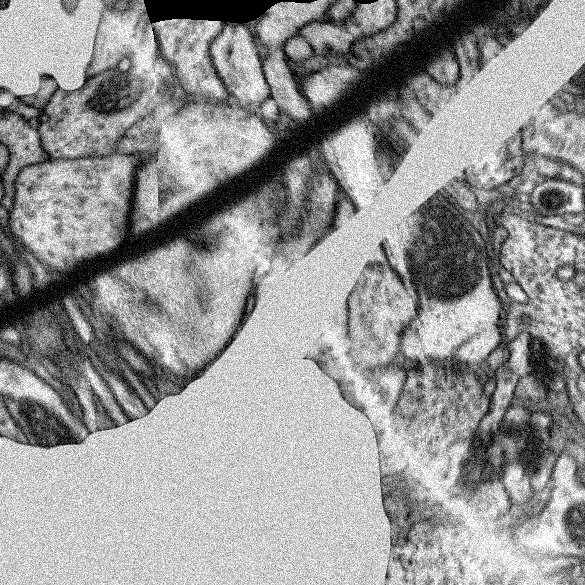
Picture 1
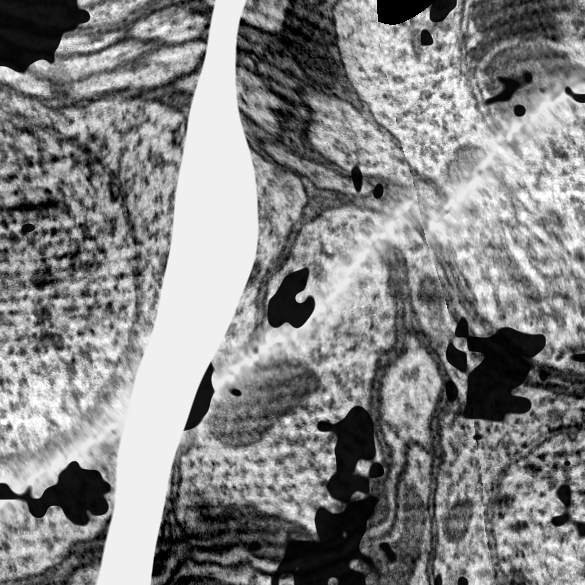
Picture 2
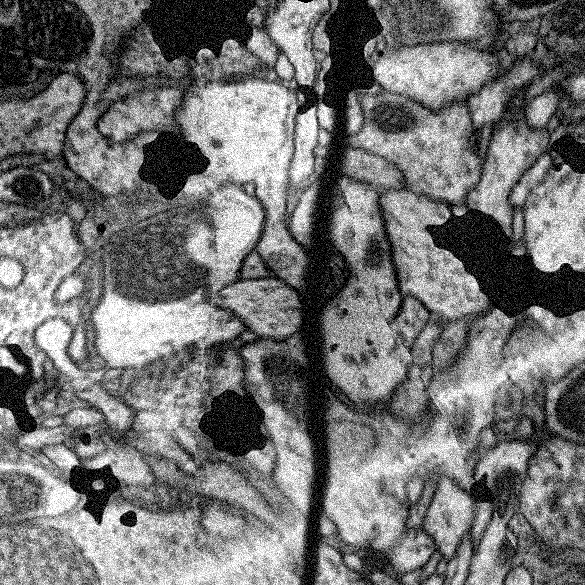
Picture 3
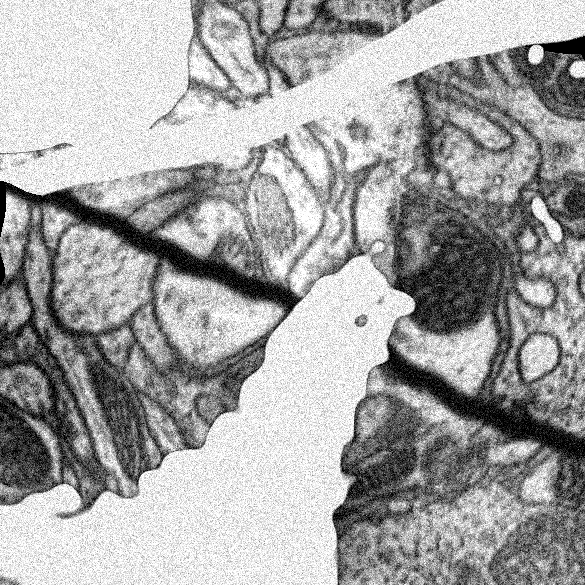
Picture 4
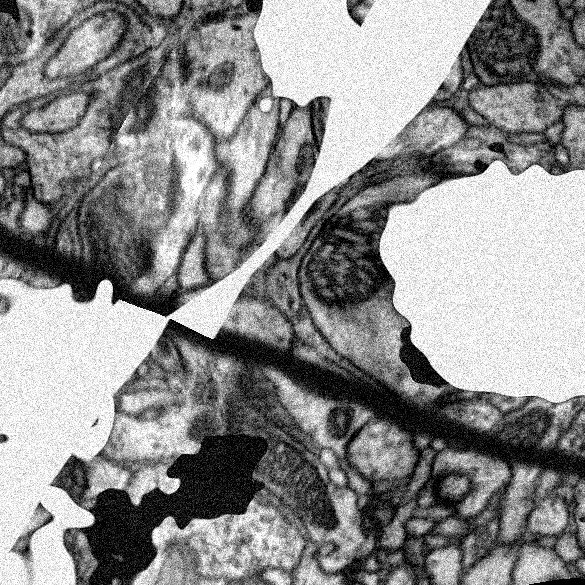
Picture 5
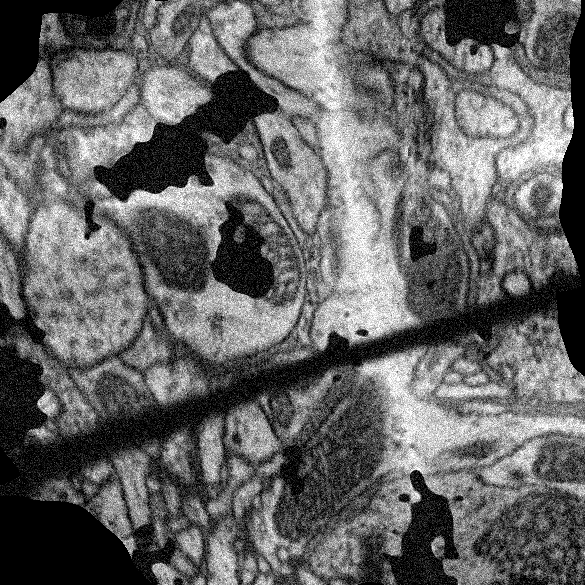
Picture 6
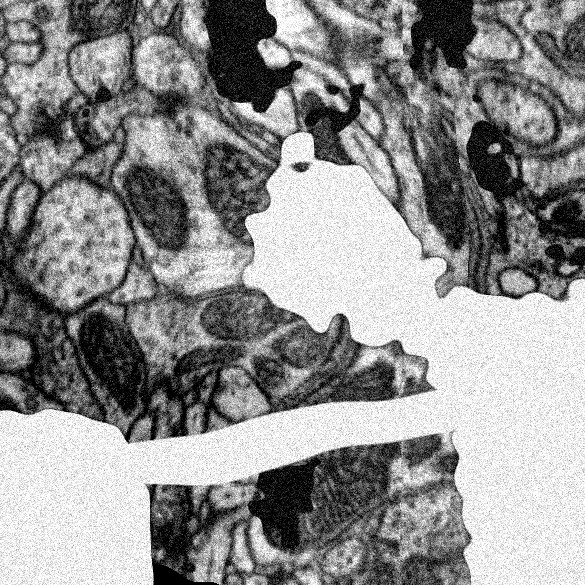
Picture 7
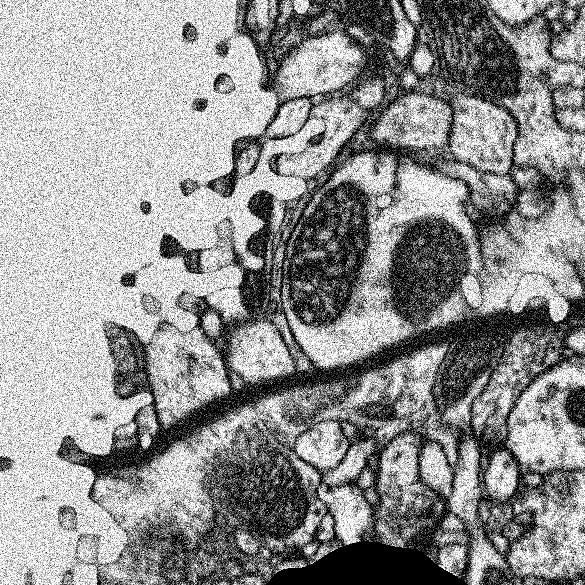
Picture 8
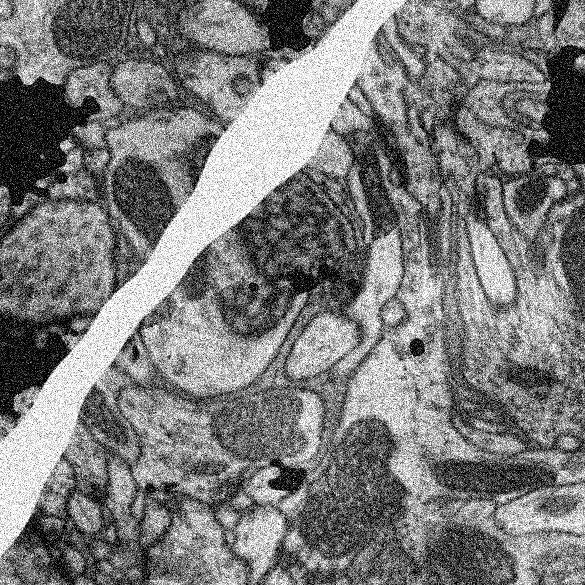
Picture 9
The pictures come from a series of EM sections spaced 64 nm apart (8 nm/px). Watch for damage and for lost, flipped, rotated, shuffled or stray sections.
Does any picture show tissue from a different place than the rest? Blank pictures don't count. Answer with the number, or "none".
2

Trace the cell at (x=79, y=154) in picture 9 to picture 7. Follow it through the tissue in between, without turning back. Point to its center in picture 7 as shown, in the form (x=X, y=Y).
(x=46, y=159)

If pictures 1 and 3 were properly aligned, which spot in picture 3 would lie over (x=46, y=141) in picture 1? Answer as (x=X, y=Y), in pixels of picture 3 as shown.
(x=466, y=175)

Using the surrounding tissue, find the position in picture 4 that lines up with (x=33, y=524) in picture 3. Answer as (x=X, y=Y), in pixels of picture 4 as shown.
(x=559, y=508)

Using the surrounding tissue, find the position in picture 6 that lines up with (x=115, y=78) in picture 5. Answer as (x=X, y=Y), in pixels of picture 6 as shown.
(x=434, y=74)

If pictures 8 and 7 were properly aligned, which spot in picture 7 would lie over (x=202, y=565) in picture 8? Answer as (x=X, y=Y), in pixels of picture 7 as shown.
(x=390, y=580)

